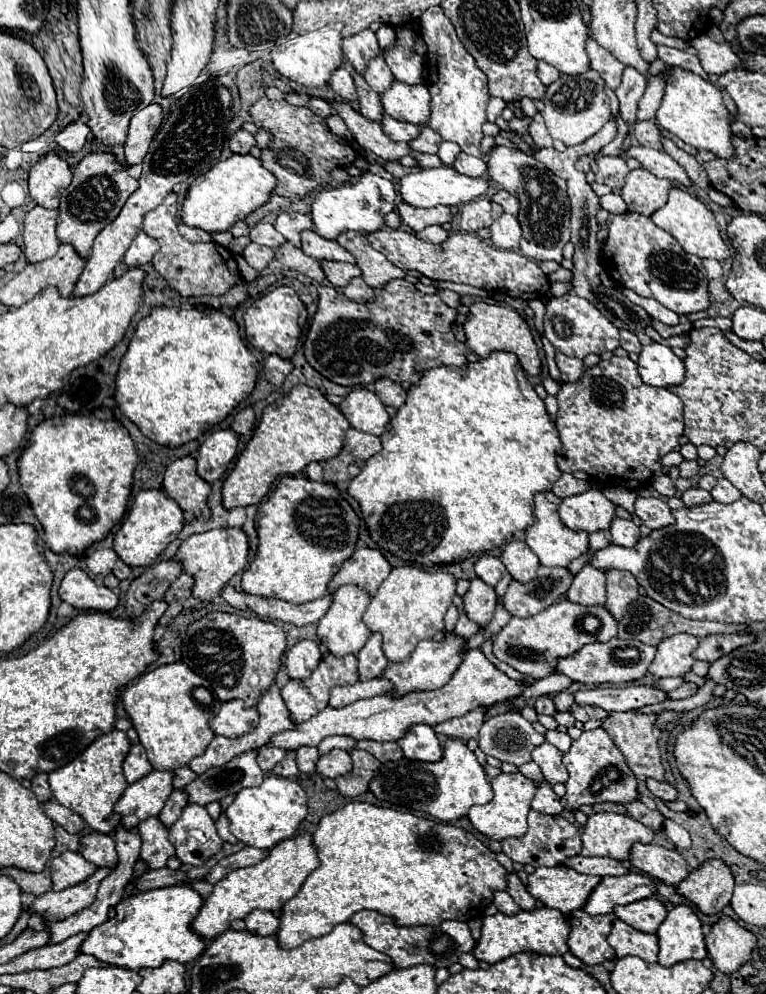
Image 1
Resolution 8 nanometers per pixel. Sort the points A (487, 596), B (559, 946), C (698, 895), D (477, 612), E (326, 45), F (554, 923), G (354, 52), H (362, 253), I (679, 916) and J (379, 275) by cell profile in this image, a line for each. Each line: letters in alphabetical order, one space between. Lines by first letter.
A D
B F
C
E
G
H J
I

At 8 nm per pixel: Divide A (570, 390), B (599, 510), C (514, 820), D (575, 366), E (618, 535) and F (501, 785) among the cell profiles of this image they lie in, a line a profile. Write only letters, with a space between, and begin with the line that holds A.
A
B
C F
D
E

